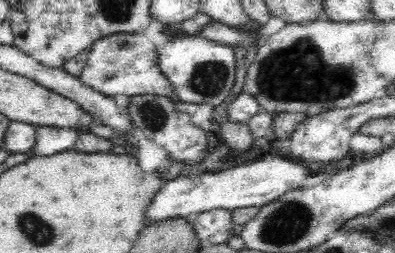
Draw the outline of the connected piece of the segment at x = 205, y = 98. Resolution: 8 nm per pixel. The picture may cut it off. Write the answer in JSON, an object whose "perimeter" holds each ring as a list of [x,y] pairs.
{"perimeter":[[[202,36],[170,38],[157,51],[160,69],[173,87],[175,101],[219,106],[234,85],[234,53],[227,45],[213,43]]]}

